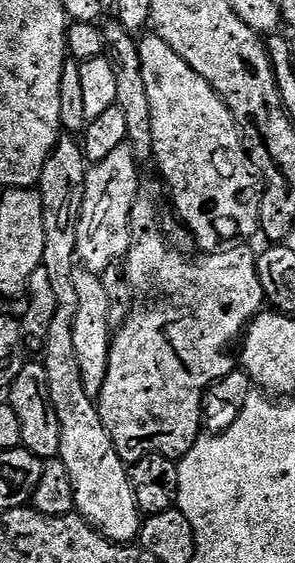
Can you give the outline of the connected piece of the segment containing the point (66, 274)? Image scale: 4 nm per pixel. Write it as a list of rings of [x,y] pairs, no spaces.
[[[62,137],[56,143],[56,148],[50,153],[38,184],[46,217],[46,253],[44,254],[43,267],[50,273],[54,295],[58,297],[58,309],[54,313],[54,321],[50,321],[50,329],[42,343],[44,346],[42,364],[49,382],[50,401],[54,401],[54,413],[58,413],[58,425],[61,427],[61,445],[58,458],[66,465],[66,469],[70,469],[70,481],[74,485],[75,510],[81,519],[85,519],[92,528],[106,536],[107,539],[114,543],[132,545],[140,538],[142,522],[142,512],[132,488],[132,476],[124,458],[116,452],[116,446],[110,433],[106,433],[106,425],[102,425],[97,400],[88,395],[82,385],[82,372],[78,369],[78,356],[74,350],[74,317],[78,317],[78,292],[74,289],[74,273],[78,269],[76,253],[78,249],[78,221],[82,213],[88,169],[89,164],[85,160],[83,146],[75,138]]]

